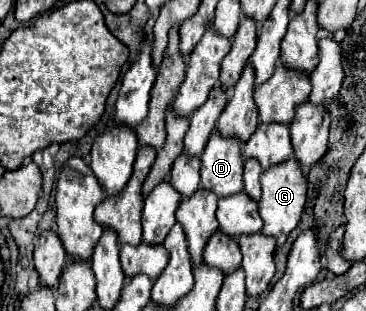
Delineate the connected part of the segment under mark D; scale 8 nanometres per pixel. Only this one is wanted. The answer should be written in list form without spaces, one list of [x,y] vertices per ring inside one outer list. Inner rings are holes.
[[[211,134],[201,154],[201,188],[215,192],[219,198],[233,196],[243,190],[243,158],[235,138]]]

